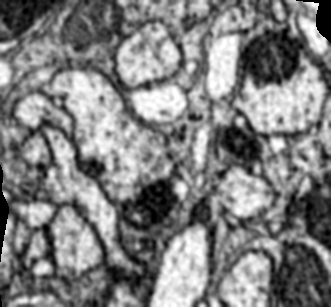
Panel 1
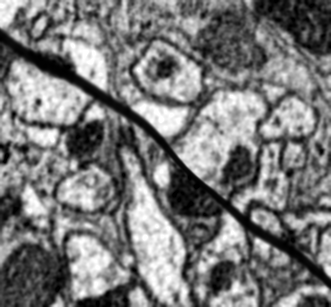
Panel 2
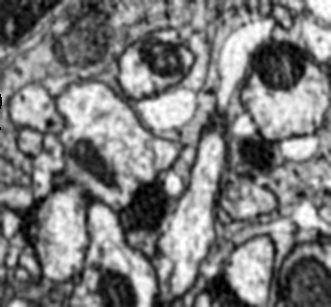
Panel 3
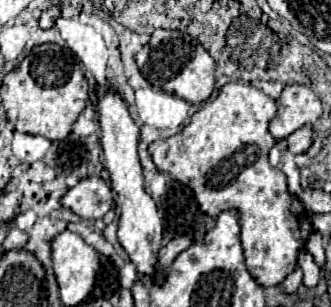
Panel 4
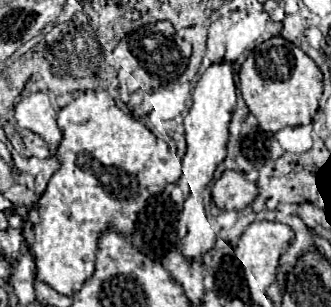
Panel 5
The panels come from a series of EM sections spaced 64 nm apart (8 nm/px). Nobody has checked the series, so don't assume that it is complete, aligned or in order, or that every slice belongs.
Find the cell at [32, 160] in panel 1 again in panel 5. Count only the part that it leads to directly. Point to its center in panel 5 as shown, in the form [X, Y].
[38, 148]

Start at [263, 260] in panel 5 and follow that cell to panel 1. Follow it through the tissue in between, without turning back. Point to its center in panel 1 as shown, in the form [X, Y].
[245, 288]

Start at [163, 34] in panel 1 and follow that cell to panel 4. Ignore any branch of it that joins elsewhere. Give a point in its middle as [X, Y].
[173, 62]

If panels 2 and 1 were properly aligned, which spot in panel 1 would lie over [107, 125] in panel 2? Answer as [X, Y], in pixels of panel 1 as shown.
[223, 133]

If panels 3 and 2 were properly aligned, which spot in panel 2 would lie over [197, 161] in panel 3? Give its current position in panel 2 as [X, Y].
[140, 150]

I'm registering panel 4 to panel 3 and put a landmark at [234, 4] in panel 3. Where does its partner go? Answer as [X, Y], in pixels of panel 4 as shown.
[96, 4]

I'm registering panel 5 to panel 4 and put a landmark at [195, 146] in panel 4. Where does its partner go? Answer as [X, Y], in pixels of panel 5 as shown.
[140, 153]

